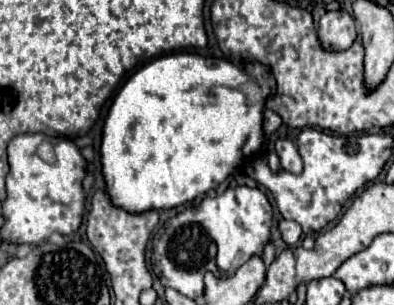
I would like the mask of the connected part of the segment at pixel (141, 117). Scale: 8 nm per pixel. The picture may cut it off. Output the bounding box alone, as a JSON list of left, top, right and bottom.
[101,52,275,212]

